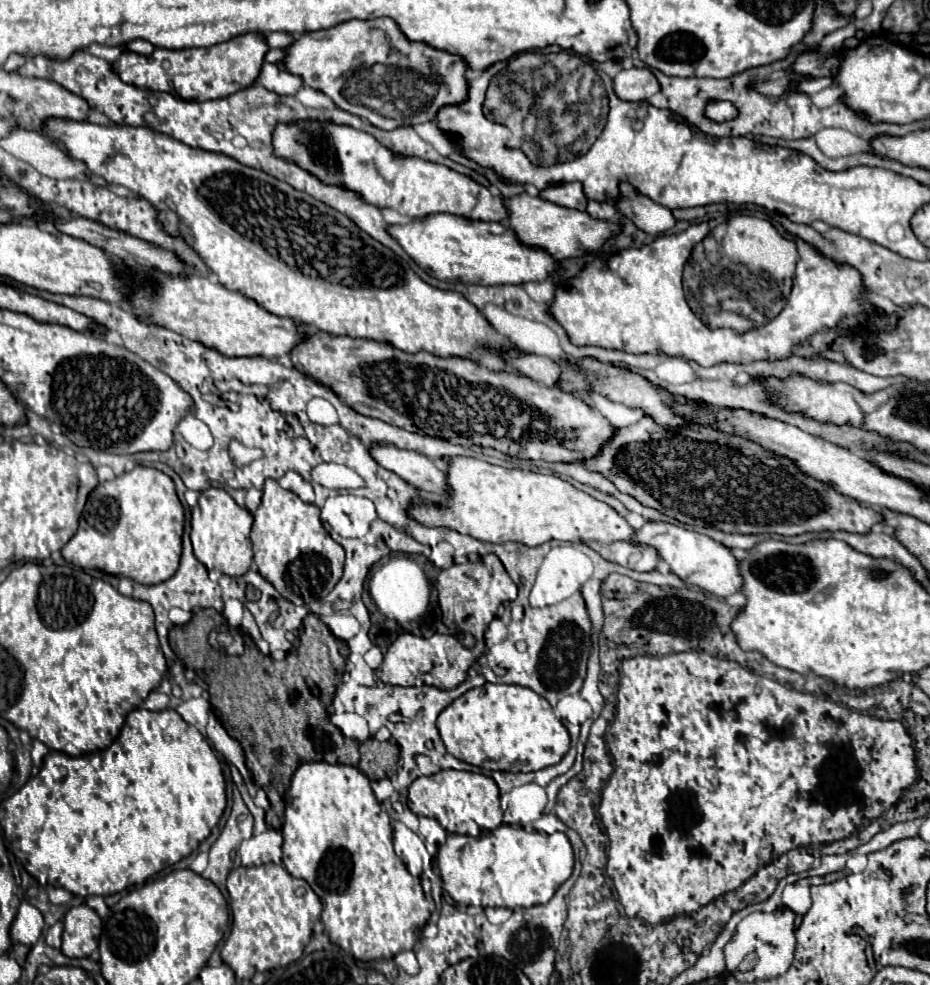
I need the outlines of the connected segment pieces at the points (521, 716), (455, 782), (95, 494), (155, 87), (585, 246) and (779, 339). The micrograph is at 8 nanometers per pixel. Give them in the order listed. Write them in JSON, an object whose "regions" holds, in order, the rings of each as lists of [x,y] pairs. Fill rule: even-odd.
{"regions":[[[[484,683],[482,687],[470,689],[462,697],[454,699],[440,715],[436,721],[436,727],[440,731],[440,737],[444,741],[446,751],[470,765],[476,765],[480,769],[488,771],[512,771],[512,773],[530,773],[530,771],[540,771],[544,767],[556,765],[562,761],[564,753],[568,753],[570,747],[570,733],[568,729],[554,717],[550,703],[534,693],[528,687],[520,685],[492,685]]],[[[438,771],[436,775],[418,777],[408,791],[408,807],[416,815],[436,819],[448,833],[480,835],[482,831],[494,831],[502,825],[502,809],[498,797],[498,785],[494,779],[482,773],[468,771]]],[[[134,467],[112,481],[100,483],[90,495],[76,535],[62,547],[62,557],[82,569],[100,569],[142,585],[170,579],[180,561],[184,507],[168,475],[150,467]]],[[[246,33],[232,37],[228,41],[216,43],[212,47],[200,49],[154,49],[150,55],[136,55],[132,51],[122,51],[120,59],[112,63],[112,71],[130,85],[148,89],[148,91],[166,91],[182,99],[220,99],[244,89],[256,81],[256,73],[264,61],[268,45],[260,33]]],[[[528,193],[514,195],[504,201],[506,211],[508,211],[508,225],[516,233],[518,241],[526,247],[538,247],[552,255],[556,261],[566,259],[566,257],[582,257],[592,251],[600,251],[602,243],[620,233],[620,225],[616,223],[606,223],[606,221],[596,221],[588,217],[588,213],[560,207],[556,203],[544,201],[540,197],[532,197]]],[[[707,222],[698,223],[682,233],[662,235],[640,249],[632,247],[616,255],[590,261],[576,277],[570,279],[568,285],[554,285],[554,299],[548,309],[550,315],[566,329],[572,345],[596,345],[634,355],[664,353],[696,361],[702,367],[712,367],[722,361],[774,361],[788,355],[816,357],[820,351],[830,347],[834,337],[848,333],[848,329],[858,323],[870,321],[884,331],[894,327],[896,315],[878,317],[872,313],[872,305],[860,299],[864,287],[856,269],[824,259],[816,249],[812,249],[812,245],[794,237],[800,261],[796,263],[788,307],[768,321],[768,325],[748,333],[710,329],[688,307],[682,283],[688,253],[692,253],[694,245],[698,245],[709,231]]]]}

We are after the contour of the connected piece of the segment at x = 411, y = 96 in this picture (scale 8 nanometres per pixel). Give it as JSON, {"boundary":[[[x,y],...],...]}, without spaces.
{"boundary":[[[388,17],[372,19],[372,21],[350,19],[322,31],[298,35],[294,43],[290,43],[284,49],[282,67],[292,75],[302,77],[304,85],[328,95],[334,101],[334,105],[340,107],[342,111],[358,115],[360,119],[370,121],[378,129],[396,129],[402,125],[408,127],[416,123],[434,121],[436,109],[466,99],[464,61],[460,61],[460,57],[456,55],[432,49],[424,43],[408,41],[400,33],[398,25]]]}

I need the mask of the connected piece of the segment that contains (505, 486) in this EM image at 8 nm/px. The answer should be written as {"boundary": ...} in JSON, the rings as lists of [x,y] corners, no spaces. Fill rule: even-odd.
{"boundary":[[[450,457],[444,461],[448,463],[450,505],[416,505],[410,511],[416,521],[428,527],[444,525],[488,543],[514,541],[528,547],[538,547],[552,539],[584,543],[600,553],[606,561],[634,571],[656,571],[660,561],[658,551],[650,545],[632,541],[634,529],[624,517],[620,517],[610,505],[596,501],[568,481],[562,481],[556,475],[504,469],[472,457]]]}

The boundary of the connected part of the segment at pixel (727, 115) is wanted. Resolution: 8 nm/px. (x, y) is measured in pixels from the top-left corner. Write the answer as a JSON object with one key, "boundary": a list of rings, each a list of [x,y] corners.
{"boundary":[[[712,101],[712,103],[706,105],[704,115],[706,115],[710,121],[724,123],[724,121],[736,119],[736,117],[738,117],[738,109],[736,109],[736,105],[730,103],[730,101]]]}

